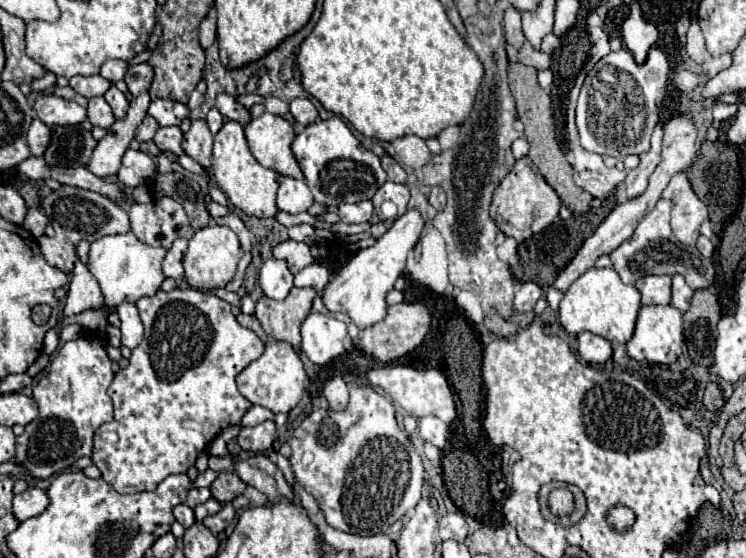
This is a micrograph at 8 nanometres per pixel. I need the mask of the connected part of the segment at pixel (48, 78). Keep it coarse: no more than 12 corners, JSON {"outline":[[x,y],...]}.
{"outline":[[55,74],[33,80],[33,92],[49,92],[55,86]]}

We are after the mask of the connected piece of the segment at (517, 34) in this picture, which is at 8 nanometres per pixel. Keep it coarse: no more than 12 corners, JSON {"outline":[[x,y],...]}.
{"outline":[[505,10],[507,42],[519,50],[525,42],[521,14]]}

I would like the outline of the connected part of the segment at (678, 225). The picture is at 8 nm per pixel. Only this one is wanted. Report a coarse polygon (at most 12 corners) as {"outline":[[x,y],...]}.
{"outline":[[687,172],[669,180],[671,230],[695,246],[707,206],[695,196]]}

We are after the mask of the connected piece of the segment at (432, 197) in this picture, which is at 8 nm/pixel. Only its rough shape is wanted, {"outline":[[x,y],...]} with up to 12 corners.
{"outline":[[433,186],[429,204],[437,212],[445,208],[447,196],[443,188]]}

